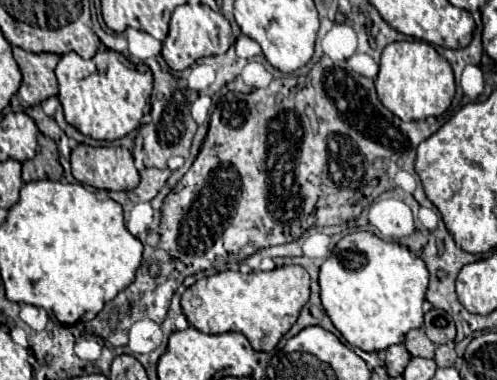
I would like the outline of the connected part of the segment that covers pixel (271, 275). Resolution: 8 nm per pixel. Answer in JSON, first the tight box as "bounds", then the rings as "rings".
{"bounds":[181,266,309,352],"rings":[[[281,266],[271,272],[233,272],[225,270],[219,274],[213,274],[209,278],[197,280],[193,286],[189,286],[181,296],[181,308],[187,316],[189,324],[205,334],[223,334],[223,332],[241,332],[251,342],[253,350],[257,352],[269,352],[277,346],[283,334],[295,324],[299,310],[309,300],[309,274],[303,266]]]}

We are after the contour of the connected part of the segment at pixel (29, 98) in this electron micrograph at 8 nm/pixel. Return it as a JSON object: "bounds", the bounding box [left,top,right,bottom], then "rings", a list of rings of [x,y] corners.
{"bounds":[13,46,59,108],"rings":[[[15,46],[13,56],[23,74],[23,82],[17,92],[17,98],[23,108],[37,106],[43,100],[57,96],[55,80],[55,66],[59,62],[57,54],[33,54]]]}

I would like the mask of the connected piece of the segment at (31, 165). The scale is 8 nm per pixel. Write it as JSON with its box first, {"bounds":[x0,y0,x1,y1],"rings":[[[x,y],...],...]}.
{"bounds":[22,134,63,183],"rings":[[[39,134],[38,146],[33,159],[22,163],[22,179],[25,183],[40,180],[59,180],[63,176],[63,168],[59,164],[57,146],[51,138]]]}

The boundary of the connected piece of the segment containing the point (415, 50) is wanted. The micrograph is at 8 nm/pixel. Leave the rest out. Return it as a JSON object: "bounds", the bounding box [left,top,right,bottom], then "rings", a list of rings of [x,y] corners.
{"bounds":[375,40,455,122],"rings":[[[423,40],[389,44],[381,54],[375,88],[381,104],[405,122],[441,116],[455,96],[455,80],[449,62]]]}

